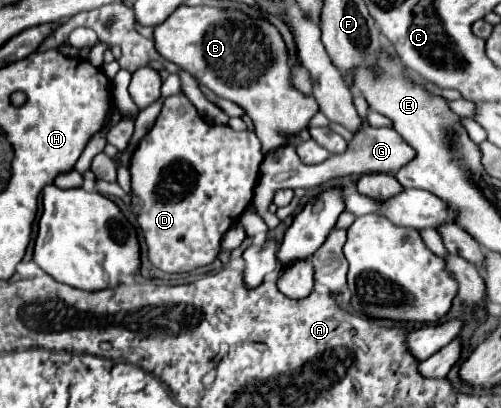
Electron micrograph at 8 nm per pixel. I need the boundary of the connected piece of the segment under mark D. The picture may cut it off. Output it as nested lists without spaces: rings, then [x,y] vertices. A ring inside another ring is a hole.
[[[184,94],[168,96],[154,128],[144,136],[130,162],[132,202],[136,204],[136,216],[140,214],[138,222],[148,246],[150,262],[168,274],[190,272],[210,264],[218,256],[222,234],[252,202],[262,160],[260,140],[254,132],[236,132],[230,126],[212,126],[200,118],[198,110],[190,104],[190,100],[186,100]]]

